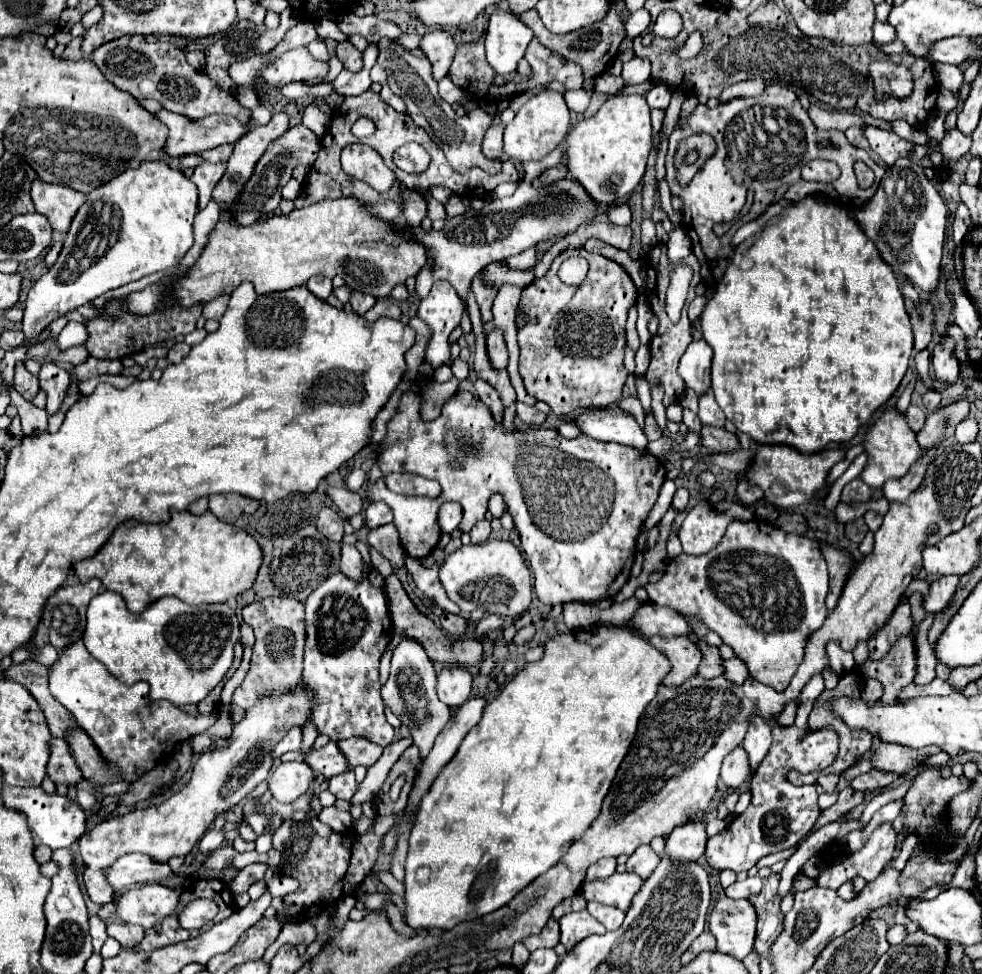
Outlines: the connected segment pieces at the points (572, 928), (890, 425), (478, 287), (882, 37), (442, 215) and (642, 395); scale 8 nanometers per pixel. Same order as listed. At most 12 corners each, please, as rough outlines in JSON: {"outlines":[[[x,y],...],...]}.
{"outlines":[[[588,910],[560,918],[560,942],[572,950],[592,934],[604,934]],[[896,408],[868,430],[872,488],[900,480],[922,456]],[[480,276],[472,292],[480,306],[482,322],[492,322],[496,288],[484,286]],[[888,22],[874,24],[874,42],[884,46],[897,37]],[[430,196],[430,220],[448,220],[446,208]],[[644,374],[636,380],[638,400],[650,410],[650,386]]]}

